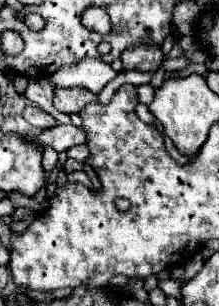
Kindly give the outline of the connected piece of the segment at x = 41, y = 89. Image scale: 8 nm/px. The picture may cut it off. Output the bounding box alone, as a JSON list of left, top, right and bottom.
[25,78,71,124]

